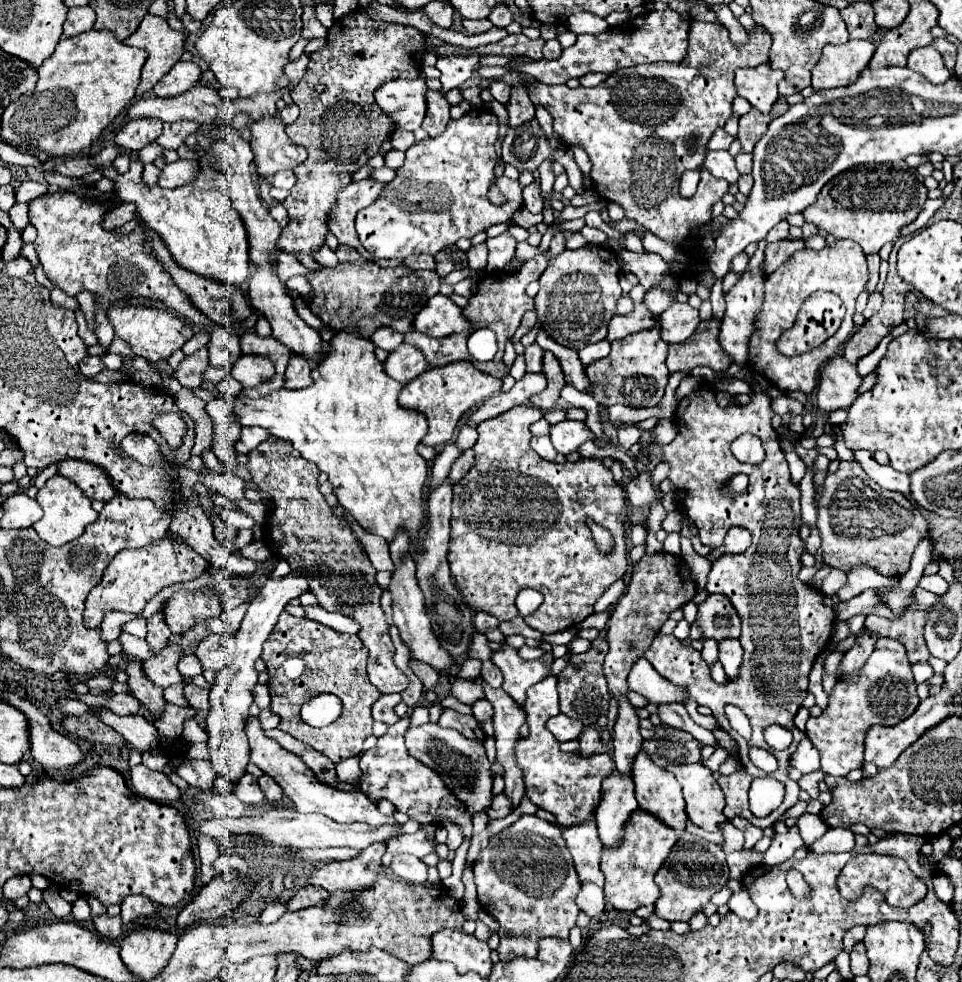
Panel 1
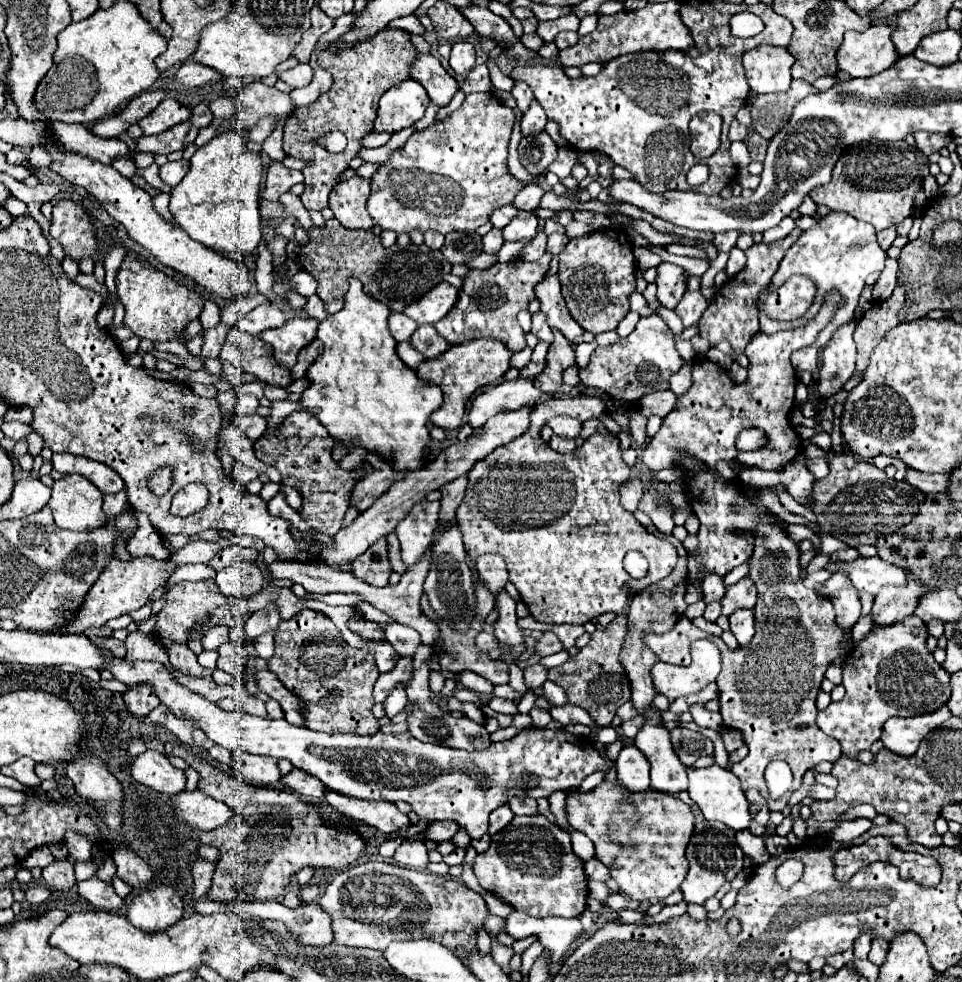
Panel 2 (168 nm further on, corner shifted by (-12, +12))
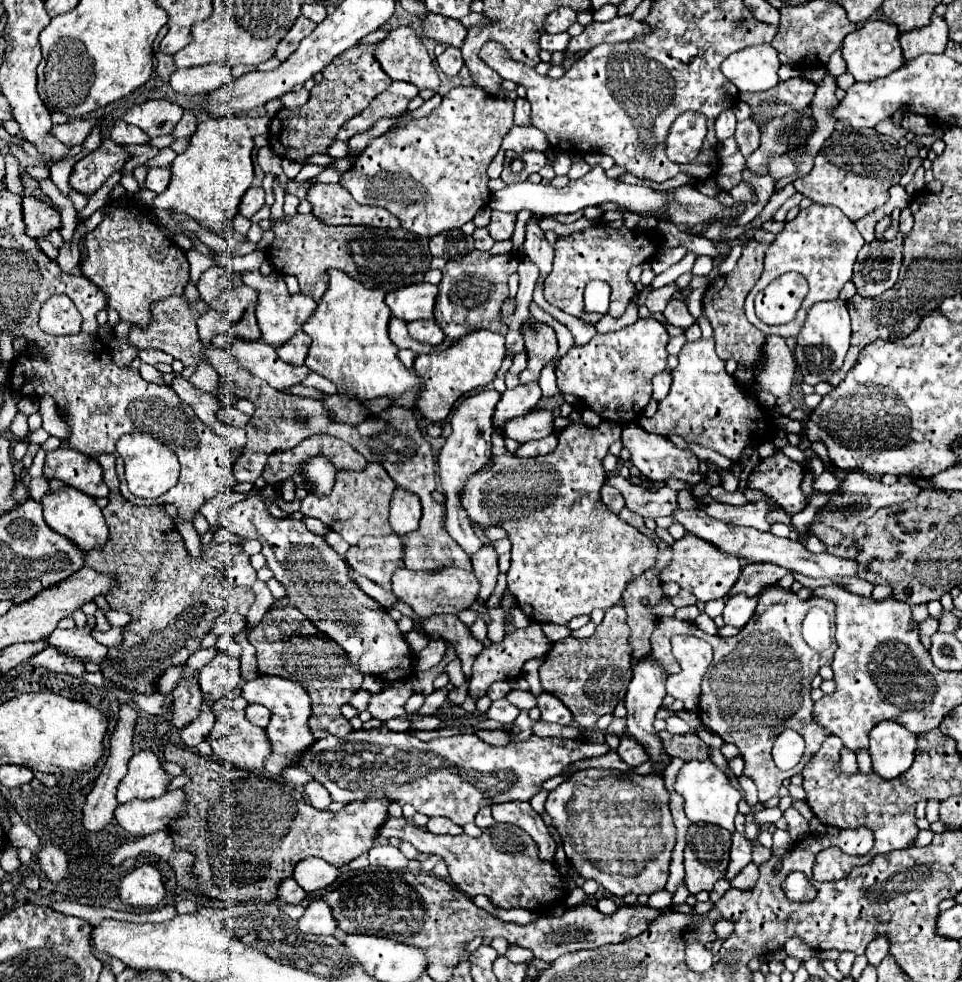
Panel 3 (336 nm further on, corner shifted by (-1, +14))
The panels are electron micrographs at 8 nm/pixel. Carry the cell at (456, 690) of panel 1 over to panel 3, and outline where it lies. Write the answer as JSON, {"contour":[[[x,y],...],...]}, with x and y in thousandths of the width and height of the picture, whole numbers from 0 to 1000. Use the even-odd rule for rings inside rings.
{"contour":[[[531,704],[527,710],[525,710],[529,716],[533,716],[535,720],[540,722],[552,722],[556,720],[556,710],[550,706],[550,704]]]}

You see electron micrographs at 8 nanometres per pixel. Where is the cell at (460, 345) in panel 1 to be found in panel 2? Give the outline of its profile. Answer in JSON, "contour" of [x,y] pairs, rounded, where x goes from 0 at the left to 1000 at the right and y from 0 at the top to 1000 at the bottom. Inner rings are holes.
{"contour":[[[568,256],[555,268],[532,264],[528,268],[516,268],[503,276],[486,274],[482,282],[482,290],[476,298],[474,313],[462,325],[457,325],[451,333],[468,351],[476,351],[476,349],[499,345],[499,343],[509,343],[509,345],[524,347],[532,357],[545,355],[547,345],[541,329],[536,327],[536,321],[541,315],[549,313],[551,304],[555,304],[555,292],[568,280],[572,264],[574,260]]]}

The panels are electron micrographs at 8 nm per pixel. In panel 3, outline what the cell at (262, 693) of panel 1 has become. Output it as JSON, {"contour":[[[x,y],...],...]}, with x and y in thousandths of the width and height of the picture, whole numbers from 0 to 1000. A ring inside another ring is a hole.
{"contour":[[[269,687],[257,693],[251,702],[251,708],[259,716],[271,716],[282,724],[282,736],[278,738],[278,749],[282,755],[282,771],[280,775],[275,775],[275,783],[284,789],[290,789],[292,783],[309,775],[313,763],[319,763],[327,755],[323,742],[319,740],[319,732],[323,728],[323,710],[313,698],[284,687]]]}

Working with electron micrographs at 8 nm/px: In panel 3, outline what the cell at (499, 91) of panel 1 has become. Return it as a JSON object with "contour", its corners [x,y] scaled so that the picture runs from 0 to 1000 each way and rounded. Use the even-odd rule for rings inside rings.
{"contour":[[[537,99],[535,103],[535,127],[544,127],[544,125],[552,125],[550,121],[552,115],[552,107],[546,99]]]}

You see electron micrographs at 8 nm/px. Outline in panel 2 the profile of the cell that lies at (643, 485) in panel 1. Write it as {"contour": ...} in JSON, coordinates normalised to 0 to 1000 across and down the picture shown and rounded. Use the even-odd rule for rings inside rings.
{"contour":[[[651,490],[647,496],[644,496],[644,512],[651,520],[661,520],[663,516],[663,510],[669,502],[672,494],[667,490]]]}

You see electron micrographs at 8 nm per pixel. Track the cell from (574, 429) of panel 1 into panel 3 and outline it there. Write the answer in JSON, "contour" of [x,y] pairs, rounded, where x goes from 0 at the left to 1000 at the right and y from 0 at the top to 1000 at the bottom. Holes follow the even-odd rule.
{"contour":[[[554,416],[548,423],[529,429],[529,433],[523,437],[523,443],[540,451],[546,451],[550,447],[564,447],[575,443],[575,429],[577,423],[571,416]]]}

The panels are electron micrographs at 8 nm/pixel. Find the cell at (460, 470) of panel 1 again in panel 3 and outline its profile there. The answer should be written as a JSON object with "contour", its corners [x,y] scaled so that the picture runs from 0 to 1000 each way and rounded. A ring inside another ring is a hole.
{"contour":[[[448,626],[436,628],[433,636],[440,641],[444,651],[458,651],[463,657],[471,657],[475,669],[481,675],[483,689],[490,689],[492,671],[502,663],[502,655],[492,651],[488,638],[483,638],[475,626]]]}

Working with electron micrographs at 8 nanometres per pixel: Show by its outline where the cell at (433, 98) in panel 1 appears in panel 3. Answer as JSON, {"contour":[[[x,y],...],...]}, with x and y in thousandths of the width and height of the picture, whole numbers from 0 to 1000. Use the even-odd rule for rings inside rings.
{"contour":[[[425,27],[409,30],[404,38],[392,46],[390,54],[394,66],[406,80],[411,82],[421,80],[436,91],[448,91],[452,95],[456,93],[458,80],[454,76],[454,70],[442,46],[438,44],[436,36],[429,30]]]}

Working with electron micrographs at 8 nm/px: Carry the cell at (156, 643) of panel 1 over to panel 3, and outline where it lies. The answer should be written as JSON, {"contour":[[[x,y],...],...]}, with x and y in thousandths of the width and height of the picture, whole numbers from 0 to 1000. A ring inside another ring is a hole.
{"contour":[[[190,689],[178,708],[180,708],[180,718],[182,718],[180,740],[188,742],[207,728],[211,706],[209,706],[205,689]]]}

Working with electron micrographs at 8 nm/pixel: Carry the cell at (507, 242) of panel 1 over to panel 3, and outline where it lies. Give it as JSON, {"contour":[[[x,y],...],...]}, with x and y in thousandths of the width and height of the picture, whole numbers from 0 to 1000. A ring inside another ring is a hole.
{"contour":[[[512,215],[510,217],[510,227],[506,229],[508,239],[512,245],[525,245],[531,243],[533,233],[535,233],[535,217],[523,217],[523,215]]]}

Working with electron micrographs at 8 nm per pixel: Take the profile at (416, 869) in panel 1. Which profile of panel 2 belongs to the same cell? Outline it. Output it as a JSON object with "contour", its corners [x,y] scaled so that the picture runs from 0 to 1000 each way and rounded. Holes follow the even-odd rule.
{"contour":[[[420,856],[410,869],[410,877],[414,881],[441,887],[445,881],[445,867],[437,856]]]}

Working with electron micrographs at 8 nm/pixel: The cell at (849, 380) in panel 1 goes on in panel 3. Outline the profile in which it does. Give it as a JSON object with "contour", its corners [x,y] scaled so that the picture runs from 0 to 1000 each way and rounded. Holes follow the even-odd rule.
{"contour":[[[874,304],[845,311],[833,335],[833,343],[828,343],[828,355],[826,355],[826,366],[833,374],[835,388],[841,392],[860,388],[876,372],[876,366],[883,355],[883,343],[885,343],[883,319],[880,319],[880,311]]]}

